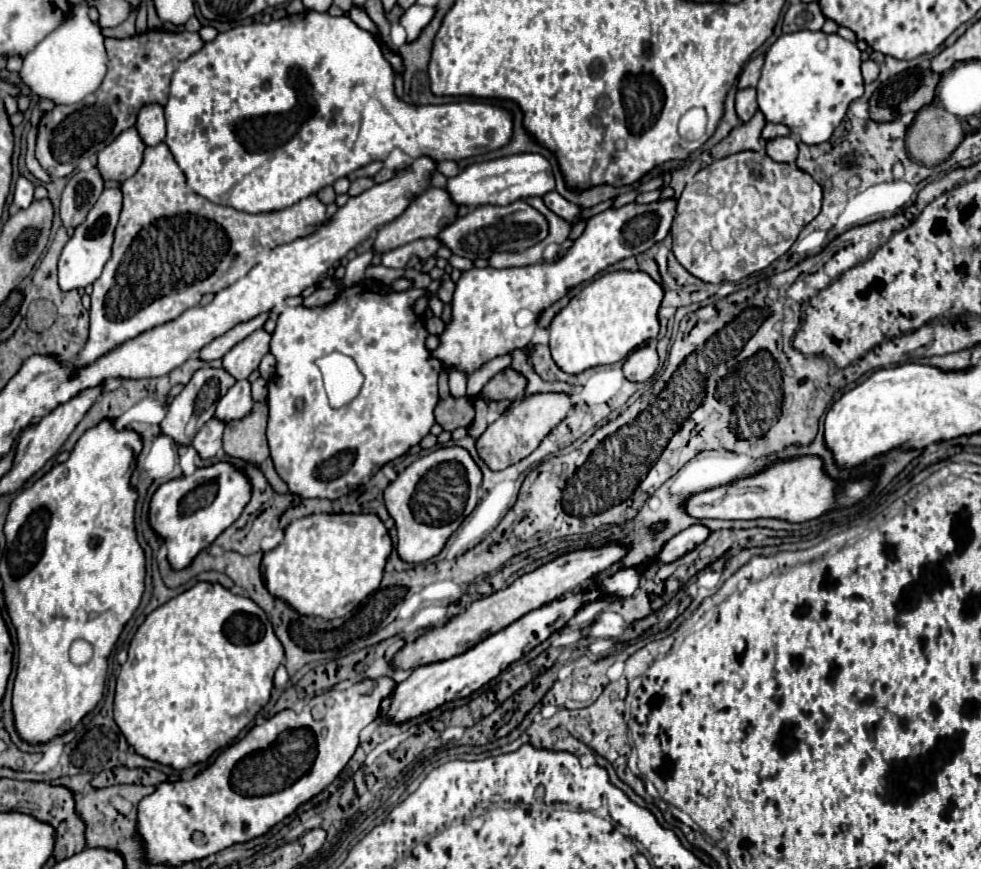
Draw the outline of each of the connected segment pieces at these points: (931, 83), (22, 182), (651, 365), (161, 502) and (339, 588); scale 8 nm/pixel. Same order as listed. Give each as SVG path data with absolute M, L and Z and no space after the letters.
M928 65L908 67L906 71L894 75L894 77L888 77L886 81L880 83L880 87L870 97L870 109L868 109L870 119L872 121L894 121L908 111L918 111L918 109L930 105L934 99L934 89L936 89L938 81L940 81L940 75L934 73Z
M20 175L16 181L16 189L14 189L14 203L20 209L26 209L32 201L34 201L34 185L26 177Z
M646 343L636 349L624 361L624 377L628 381L648 381L658 371L658 353L656 343Z
M216 463L196 469L188 477L178 477L152 495L150 501L150 527L162 537L168 551L166 559L174 569L186 569L194 557L206 549L226 527L230 527L250 501L250 483L230 463Z
M310 515L292 521L284 531L284 541L276 549L262 557L262 577L270 595L286 601L294 611L302 615L314 615L322 619L336 619L348 615L368 595L372 595L380 581L386 559L392 551L392 539L384 523L376 515Z

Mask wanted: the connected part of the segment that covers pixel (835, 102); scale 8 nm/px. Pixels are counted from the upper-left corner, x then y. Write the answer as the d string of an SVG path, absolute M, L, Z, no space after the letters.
M806 29L782 35L766 53L762 77L756 85L758 103L754 87L740 89L736 93L736 113L742 121L750 121L760 109L768 123L786 125L806 145L820 145L842 123L848 105L864 93L860 63L858 47L836 33Z

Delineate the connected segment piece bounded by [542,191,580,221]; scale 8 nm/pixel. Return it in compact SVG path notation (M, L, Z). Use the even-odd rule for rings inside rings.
M556 191L546 193L546 197L542 197L542 199L544 199L546 207L548 207L550 211L554 211L558 217L562 217L564 221L572 221L572 219L580 213L580 207L568 203L568 201L566 201L564 197L560 197Z

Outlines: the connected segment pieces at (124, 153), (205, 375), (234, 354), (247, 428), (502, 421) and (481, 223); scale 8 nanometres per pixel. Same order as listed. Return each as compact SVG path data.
M136 127L120 133L108 147L98 153L98 169L106 181L126 181L142 165L144 141Z
M204 367L194 373L184 391L168 407L168 413L160 423L160 431L168 435L176 445L190 445L194 435L210 421L210 409L204 409L200 413L196 411L198 393L210 379L218 379L220 383L224 383L222 371Z
M256 329L222 357L222 369L226 369L234 379L248 379L248 375L258 367L260 359L268 353L268 343L270 335L264 329Z
M254 403L254 409L248 417L228 423L224 429L226 455L242 459L246 463L262 465L268 459L266 421L268 421L268 405Z
M538 393L538 395L528 395L520 403L508 407L488 429L478 437L478 451L480 459L492 469L500 471L506 469L520 459L528 457L540 441L568 415L572 409L570 397L564 393Z
M514 201L510 205L482 205L472 209L468 215L450 223L442 233L438 233L438 241L452 251L452 255L466 259L488 259L498 251L520 251L540 243L548 233L548 223L544 215L540 215L526 201Z

